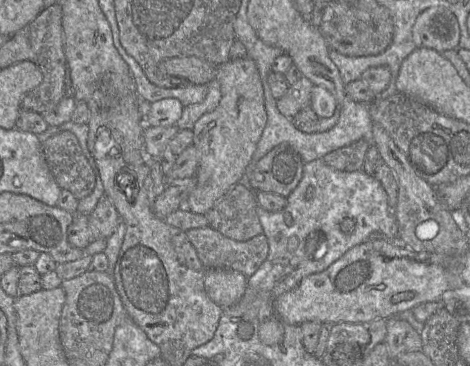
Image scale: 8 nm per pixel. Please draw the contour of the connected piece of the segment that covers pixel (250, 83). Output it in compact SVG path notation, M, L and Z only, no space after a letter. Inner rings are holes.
M230 59L218 67L216 79L220 84L220 102L215 110L201 116L193 128L193 145L199 152L197 184L185 203L189 211L202 215L244 179L267 122L264 89L252 59Z

